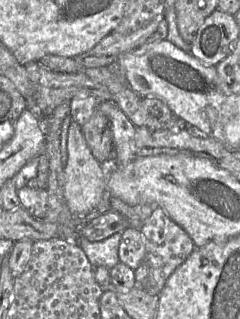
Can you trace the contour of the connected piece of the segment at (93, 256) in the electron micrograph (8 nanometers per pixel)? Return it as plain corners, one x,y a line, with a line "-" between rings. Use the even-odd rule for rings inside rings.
115,233
97,242
91,242
78,235
77,245
84,251
93,268
104,266
112,269
120,262
118,257
120,240
121,233

